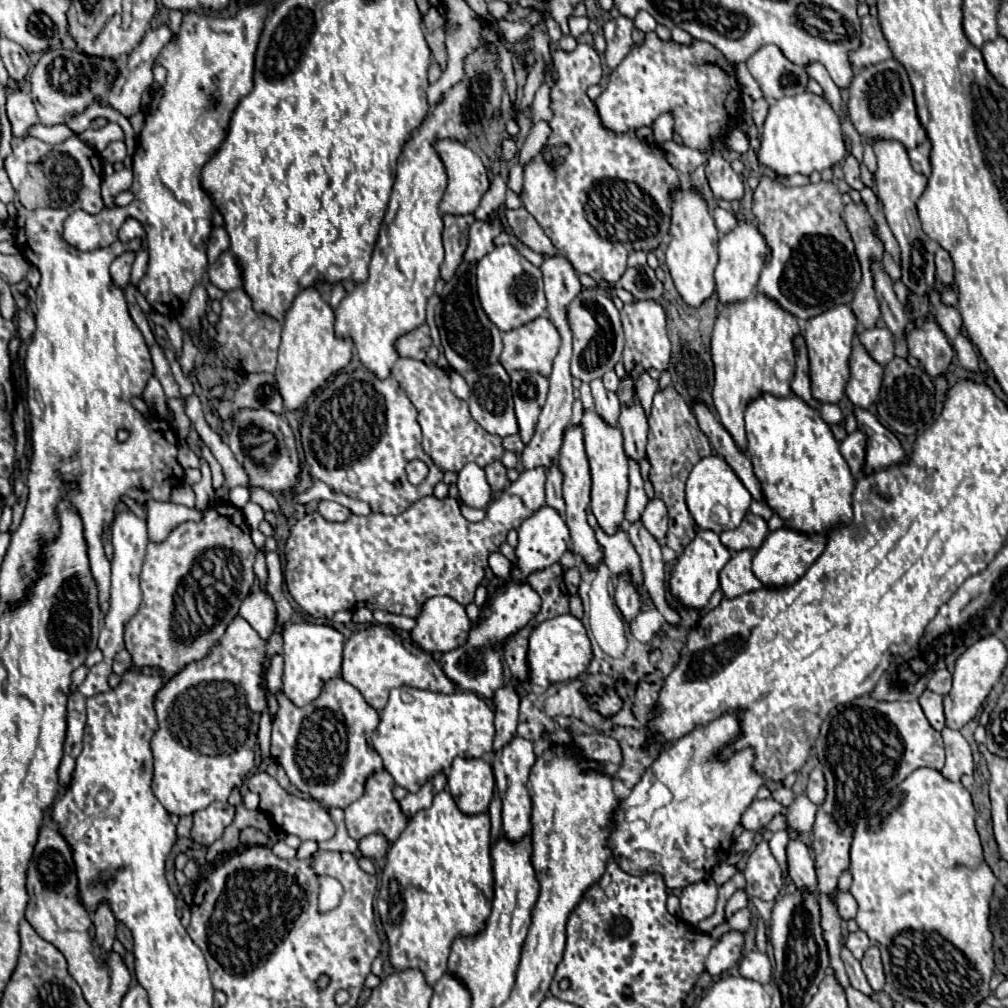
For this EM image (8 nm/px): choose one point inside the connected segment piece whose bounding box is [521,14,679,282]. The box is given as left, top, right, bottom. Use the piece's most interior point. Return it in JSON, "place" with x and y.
{"place":[609,197]}

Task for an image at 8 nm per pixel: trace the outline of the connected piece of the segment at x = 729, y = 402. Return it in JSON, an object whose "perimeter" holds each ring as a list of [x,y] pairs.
{"perimeter":[[[755,294],[739,304],[725,304],[719,312],[711,336],[711,358],[715,366],[712,398],[721,424],[741,450],[747,448],[743,426],[743,412],[747,404],[761,394],[773,394],[777,398],[791,396],[789,378],[781,382],[775,374],[775,366],[785,362],[791,370],[795,368],[795,350],[791,344],[795,332],[799,332],[795,316],[783,312],[783,308],[779,308],[773,300],[767,300],[767,296]]]}

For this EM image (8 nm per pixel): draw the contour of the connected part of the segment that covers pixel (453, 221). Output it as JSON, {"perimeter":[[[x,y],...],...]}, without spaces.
{"perimeter":[[[443,214],[443,244],[445,244],[445,260],[441,264],[443,280],[451,280],[457,266],[463,260],[463,252],[467,248],[467,234],[469,234],[471,214],[455,216]]]}

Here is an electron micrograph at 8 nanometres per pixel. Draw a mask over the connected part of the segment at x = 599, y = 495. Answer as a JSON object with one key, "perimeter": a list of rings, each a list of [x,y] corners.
{"perimeter":[[[585,410],[583,420],[585,434],[585,450],[589,458],[589,466],[593,470],[593,486],[591,486],[591,512],[595,514],[599,526],[607,534],[615,534],[625,522],[625,500],[627,500],[627,454],[623,450],[623,436],[619,428],[605,424],[595,410]]]}

